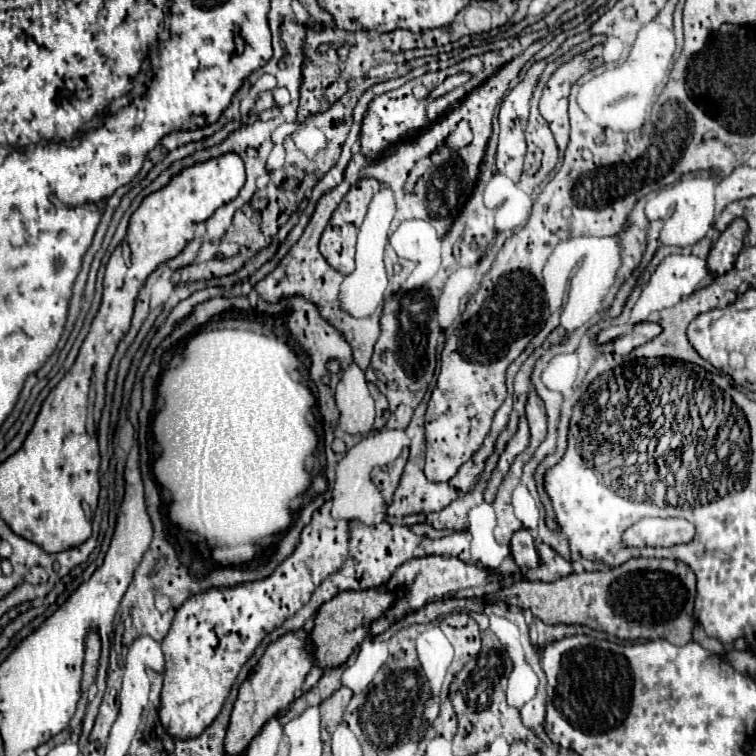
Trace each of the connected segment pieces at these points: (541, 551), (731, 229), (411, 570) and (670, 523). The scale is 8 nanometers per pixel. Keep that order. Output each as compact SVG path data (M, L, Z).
M536 544L540 564L536 568L530 568L526 572L520 572L522 578L526 580L540 580L540 582L554 582L558 578L564 578L572 572L572 564L564 562L562 556L558 556L550 546L546 544Z
M736 218L722 234L720 238L714 242L710 254L708 254L708 266L712 274L724 274L734 266L734 258L738 256L738 252L744 246L744 238L748 224L744 218Z
M424 556L424 558L414 558L406 564L402 564L394 576L388 580L386 586L406 586L406 590L410 590L410 594L406 594L406 598L402 598L402 602L398 602L398 606L394 606L394 610L390 610L390 618L402 616L410 610L420 610L424 604L438 600L440 596L444 596L450 590L462 590L462 588L474 588L474 586L486 586L490 584L490 572L484 568L478 568L474 564L464 564L458 558L448 558L448 556Z
M642 518L622 540L628 546L674 546L694 538L694 526L682 518Z

